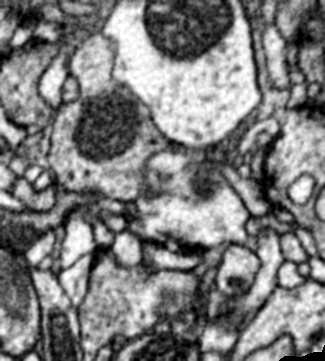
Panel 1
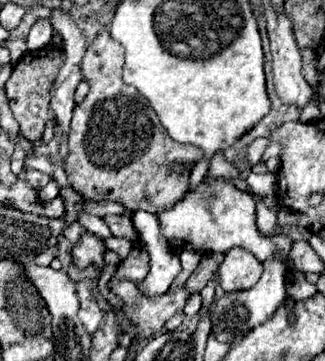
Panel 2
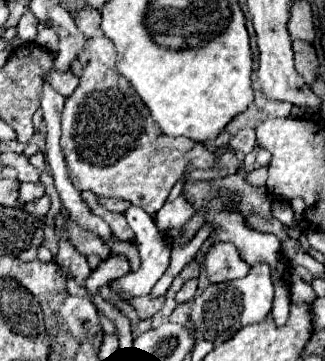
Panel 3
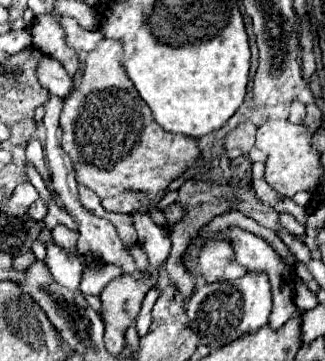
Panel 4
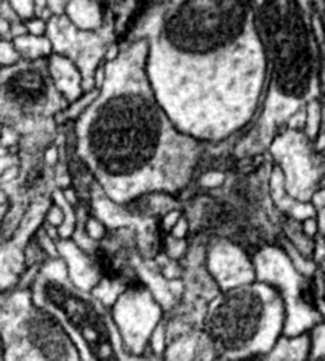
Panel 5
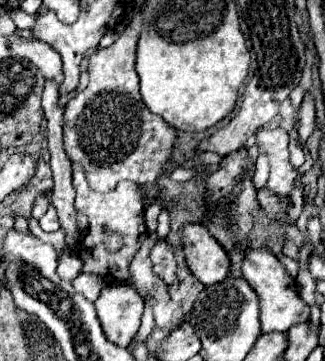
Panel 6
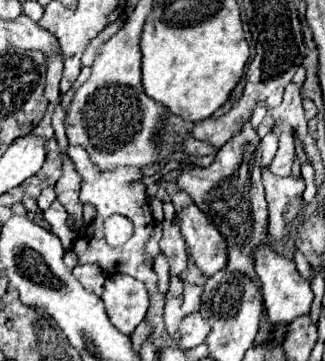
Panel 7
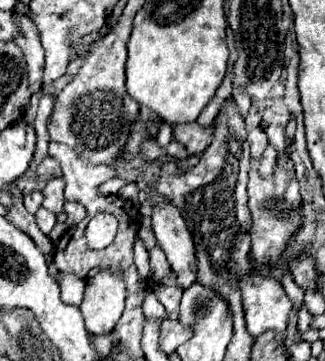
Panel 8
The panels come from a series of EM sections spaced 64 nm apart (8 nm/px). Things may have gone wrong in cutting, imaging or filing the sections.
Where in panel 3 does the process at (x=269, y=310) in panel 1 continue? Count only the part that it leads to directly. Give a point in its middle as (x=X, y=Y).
(x=260, y=347)

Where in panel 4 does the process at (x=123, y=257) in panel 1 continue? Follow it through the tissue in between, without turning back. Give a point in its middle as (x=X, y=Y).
(x=94, y=279)

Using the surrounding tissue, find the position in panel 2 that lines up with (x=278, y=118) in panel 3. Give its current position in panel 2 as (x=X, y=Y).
(x=288, y=125)

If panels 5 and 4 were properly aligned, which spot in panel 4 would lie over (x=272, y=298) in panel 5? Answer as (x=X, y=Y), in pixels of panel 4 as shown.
(x=255, y=292)

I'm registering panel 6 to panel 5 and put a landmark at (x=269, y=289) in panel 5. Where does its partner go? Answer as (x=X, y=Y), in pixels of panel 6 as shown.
(x=252, y=283)

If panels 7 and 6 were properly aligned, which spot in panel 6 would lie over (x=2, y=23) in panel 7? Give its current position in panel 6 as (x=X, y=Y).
(x=0, y=32)

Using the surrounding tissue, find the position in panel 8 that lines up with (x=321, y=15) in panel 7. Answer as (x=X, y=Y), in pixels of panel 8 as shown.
(x=310, y=25)

